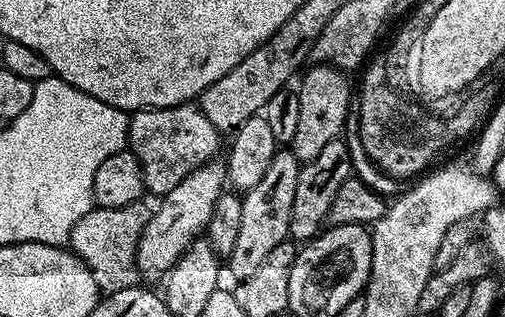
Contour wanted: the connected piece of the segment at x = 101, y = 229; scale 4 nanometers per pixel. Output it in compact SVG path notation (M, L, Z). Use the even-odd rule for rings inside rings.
M143 203L125 207L101 209L93 207L73 227L69 248L83 264L89 267L93 279L97 282L100 294L116 293L132 284L131 276L136 276L135 256L141 231L145 231L149 209Z

